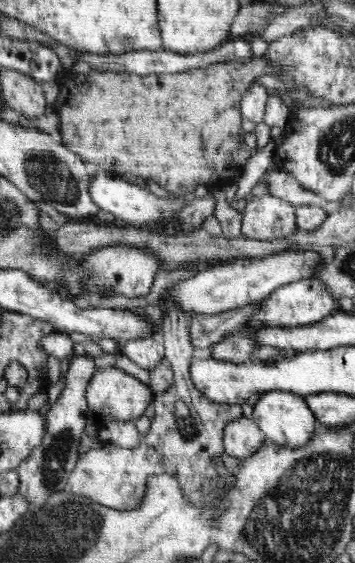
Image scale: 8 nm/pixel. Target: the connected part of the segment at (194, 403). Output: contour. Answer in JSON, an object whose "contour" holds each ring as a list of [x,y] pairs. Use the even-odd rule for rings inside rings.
{"contour":[[[172,296],[161,299],[161,303],[164,320],[160,340],[165,347],[165,358],[171,363],[174,382],[167,392],[154,394],[155,416],[149,432],[140,435],[139,446],[131,450],[109,444],[99,449],[82,450],[64,487],[74,495],[115,510],[137,508],[145,494],[147,478],[163,472],[179,481],[183,496],[191,504],[219,504],[217,492],[225,486],[225,479],[217,472],[213,460],[224,452],[223,428],[227,422],[243,416],[240,404],[219,404],[207,400],[196,390],[189,368],[191,360],[203,355],[203,351],[197,351],[191,343],[189,316],[181,311]]]}

